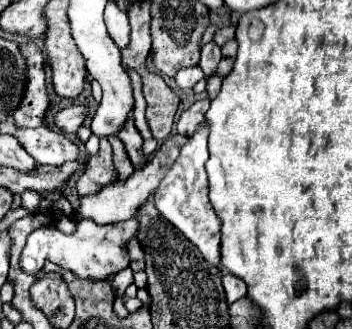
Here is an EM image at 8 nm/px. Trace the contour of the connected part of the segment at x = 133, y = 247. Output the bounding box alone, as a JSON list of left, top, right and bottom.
[126,239,144,271]

